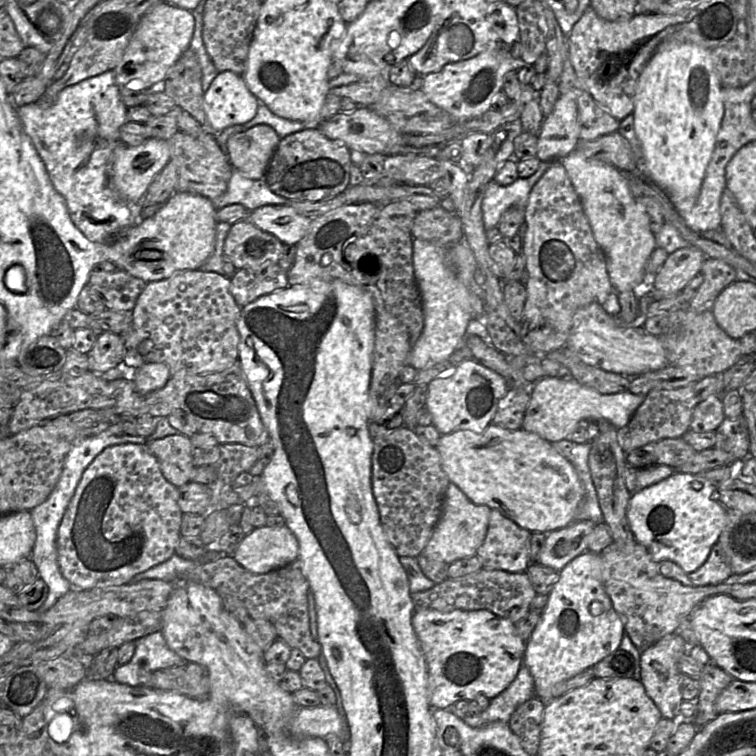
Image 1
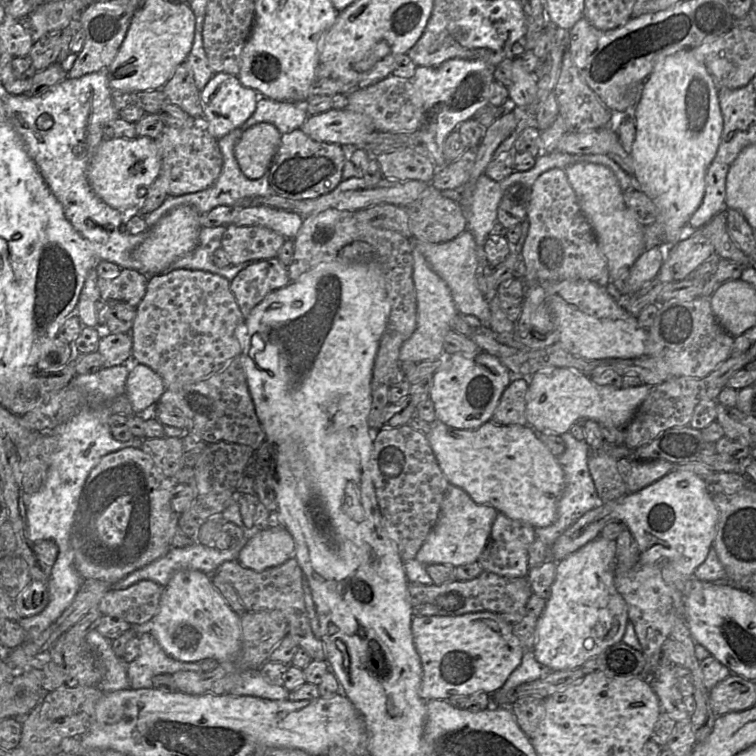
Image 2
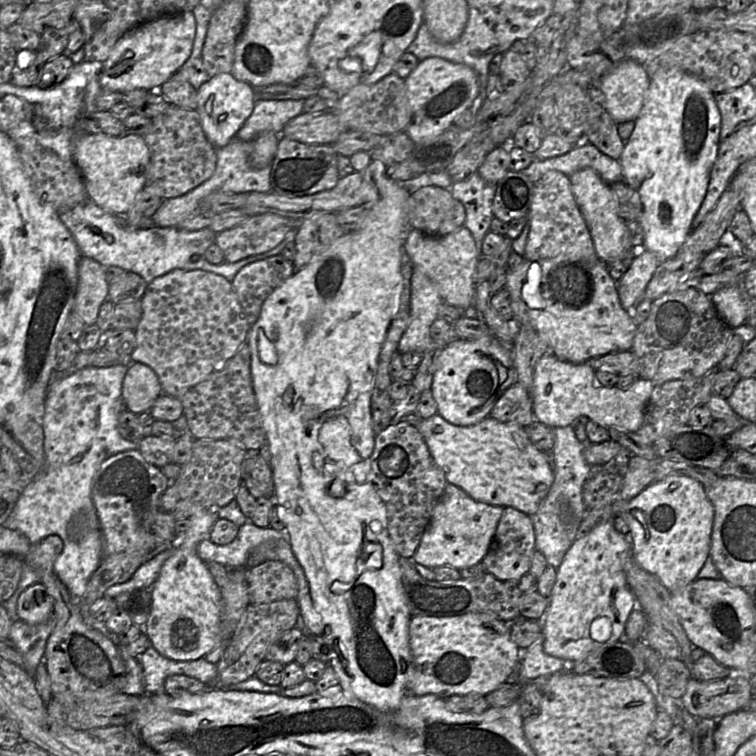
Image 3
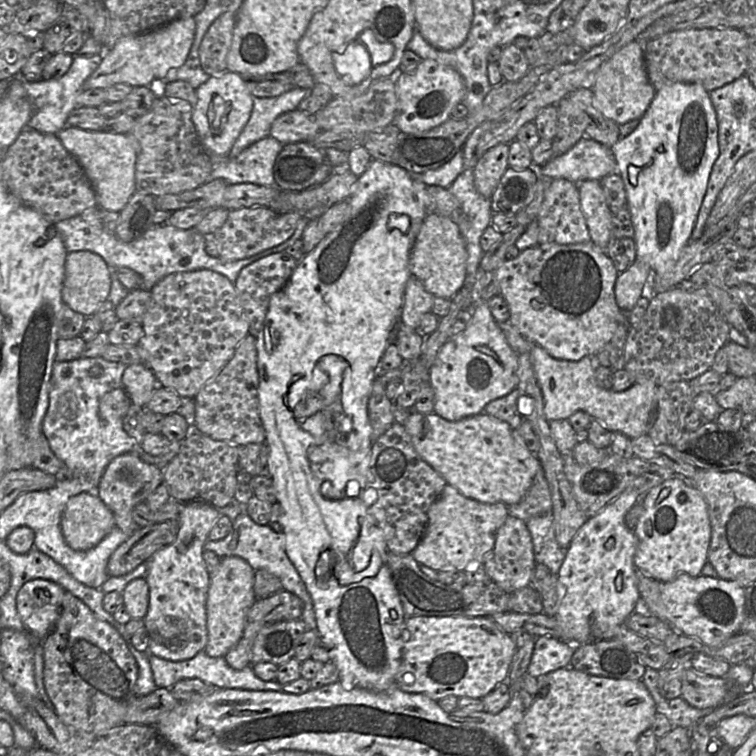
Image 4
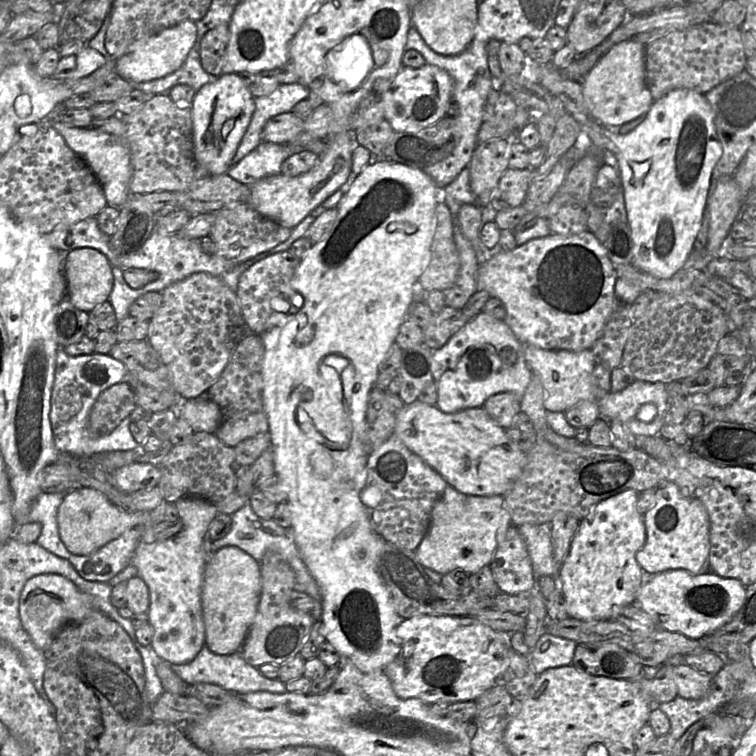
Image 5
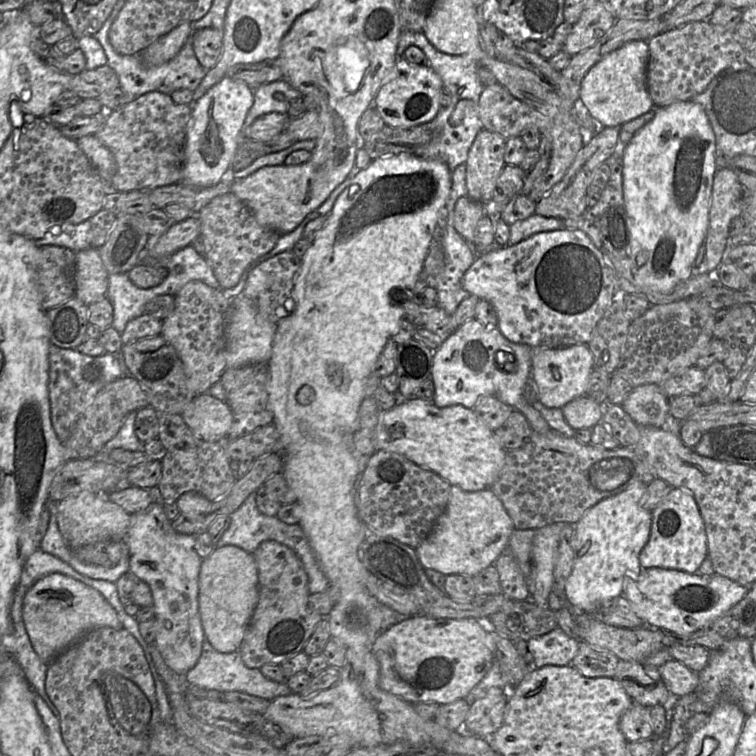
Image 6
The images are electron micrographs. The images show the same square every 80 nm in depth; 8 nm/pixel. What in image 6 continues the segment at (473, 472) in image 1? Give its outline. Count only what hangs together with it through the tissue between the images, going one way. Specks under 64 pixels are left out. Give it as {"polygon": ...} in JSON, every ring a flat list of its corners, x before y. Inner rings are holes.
{"polygon":[[417,397,403,400,389,410,381,410,374,445,376,451,387,450,403,455,420,467,436,473,450,485,468,492,490,488,501,473,507,454,497,441,494,431,477,416,473,408,462,405,439,408,433,402]]}

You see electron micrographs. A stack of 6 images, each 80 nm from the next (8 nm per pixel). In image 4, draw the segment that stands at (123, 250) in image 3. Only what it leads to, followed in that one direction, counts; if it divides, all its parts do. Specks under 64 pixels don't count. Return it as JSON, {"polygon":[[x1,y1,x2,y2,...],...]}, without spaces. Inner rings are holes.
{"polygon":[[99,207,86,209,77,216,56,223,55,226,68,253,86,250,98,254,105,260,111,274,111,290,108,300,110,300,116,308,130,292,118,280,116,268,129,268,137,272,143,280,142,290,144,291,150,291,157,282,167,275,195,270,211,270,219,273,229,279,234,285,240,272,248,265,272,254,276,254,277,252,286,252,288,247,301,239,309,221,310,220,304,217,300,219,295,232,284,243,250,258,232,262,226,262,208,255,205,250,206,236,195,228,182,230,169,223,154,225,138,239,131,242,123,242,119,240,114,233,105,228,102,222,102,209]]}

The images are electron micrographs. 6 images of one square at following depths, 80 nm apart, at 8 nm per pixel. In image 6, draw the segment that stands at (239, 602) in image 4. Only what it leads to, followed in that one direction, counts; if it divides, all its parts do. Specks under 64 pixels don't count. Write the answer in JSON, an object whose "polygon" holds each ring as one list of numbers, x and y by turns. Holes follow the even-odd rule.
{"polygon":[[235,545,215,547,201,562,198,606,205,638,221,653,239,651,259,598,255,557]]}

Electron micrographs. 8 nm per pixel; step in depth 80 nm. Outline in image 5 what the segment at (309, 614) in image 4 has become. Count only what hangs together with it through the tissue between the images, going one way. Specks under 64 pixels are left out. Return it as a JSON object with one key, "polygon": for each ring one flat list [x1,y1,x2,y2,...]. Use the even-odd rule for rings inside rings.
{"polygon":[[248,502,242,508,233,513,231,518,232,525,228,534,219,540,212,541,214,551,217,551,225,546,235,546,245,551,259,563,268,552,278,553,291,566,295,573,294,590,306,593,316,600,311,614,315,621,321,621,321,589,302,560,295,543,292,527,284,528,275,523,273,519,264,520,258,517]]}

